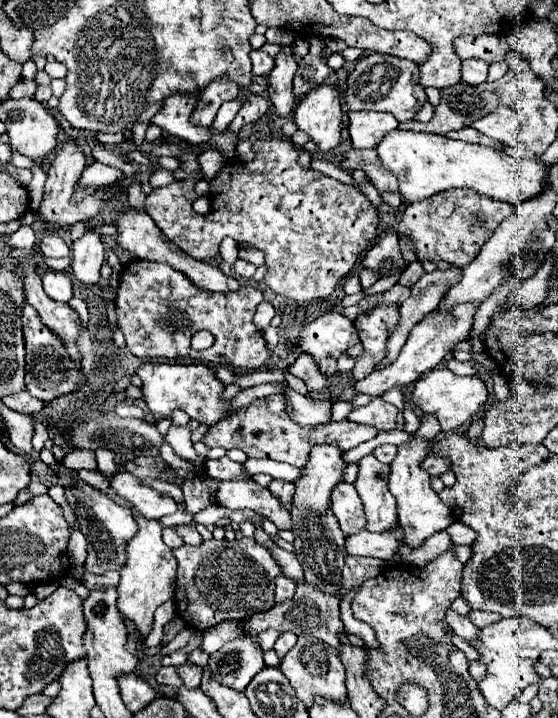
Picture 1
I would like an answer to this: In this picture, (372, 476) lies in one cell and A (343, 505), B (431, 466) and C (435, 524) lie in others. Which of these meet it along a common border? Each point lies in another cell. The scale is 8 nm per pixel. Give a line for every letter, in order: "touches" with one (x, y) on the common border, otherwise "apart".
A: touches (362, 504)
B: apart
C: touches (393, 496)

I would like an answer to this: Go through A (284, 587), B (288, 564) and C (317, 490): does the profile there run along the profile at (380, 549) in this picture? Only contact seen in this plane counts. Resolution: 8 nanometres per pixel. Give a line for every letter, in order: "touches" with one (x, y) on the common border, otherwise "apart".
A: apart
B: apart
C: touches (344, 545)

